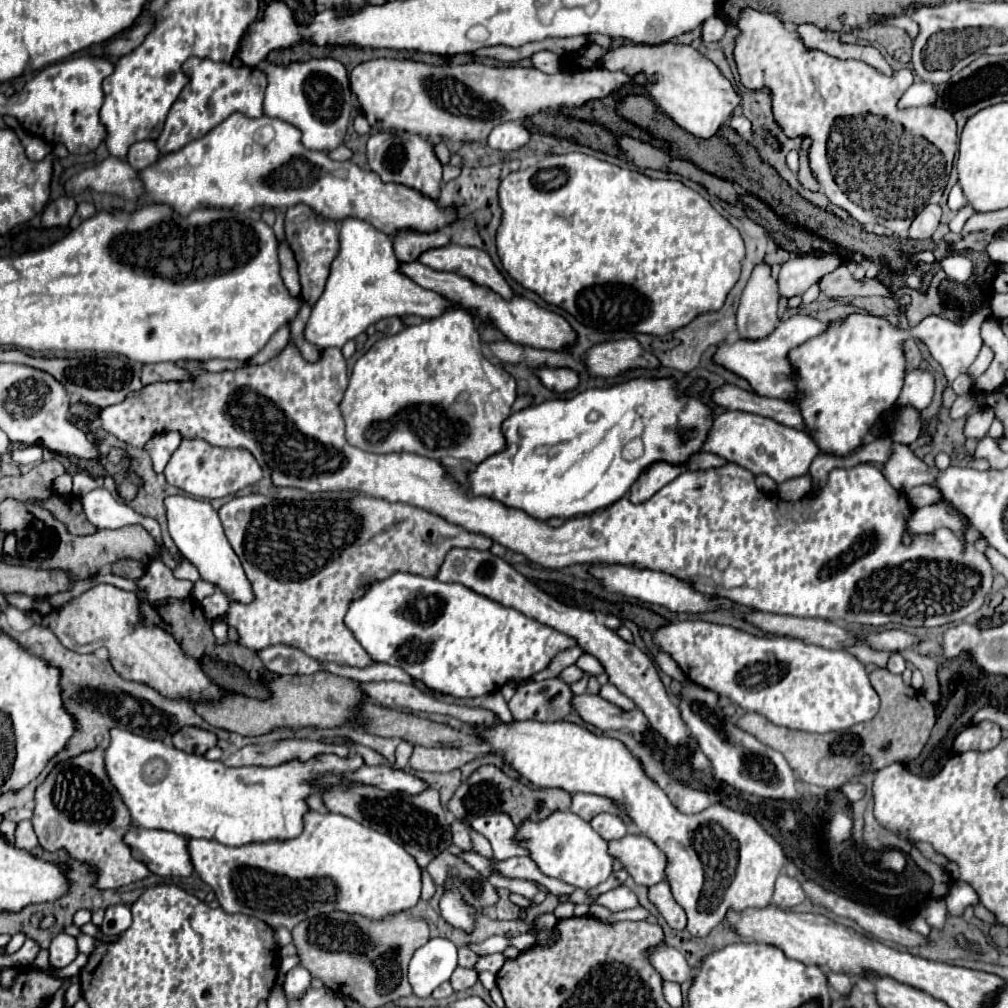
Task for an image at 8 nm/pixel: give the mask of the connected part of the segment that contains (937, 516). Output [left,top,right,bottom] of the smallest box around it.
[903,499,971,543]

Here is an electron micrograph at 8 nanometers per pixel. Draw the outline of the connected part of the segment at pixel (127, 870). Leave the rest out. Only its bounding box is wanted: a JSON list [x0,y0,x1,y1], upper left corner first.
[33,749,151,891]

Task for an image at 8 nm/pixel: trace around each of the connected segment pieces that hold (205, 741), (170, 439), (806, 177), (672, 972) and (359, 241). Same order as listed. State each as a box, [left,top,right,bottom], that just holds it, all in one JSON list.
[[173,727,217,755],[145,431,181,473],[799,137,819,191],[651,945,693,983],[305,219,463,349]]

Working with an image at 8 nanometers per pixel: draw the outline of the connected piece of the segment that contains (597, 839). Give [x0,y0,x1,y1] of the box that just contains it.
[517,811,613,889]

